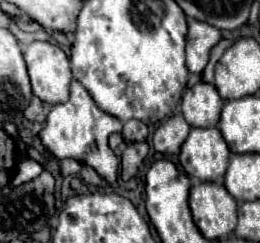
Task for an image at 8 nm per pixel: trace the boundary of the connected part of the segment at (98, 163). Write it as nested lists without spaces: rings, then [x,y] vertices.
[[[72,80],[70,84],[70,100],[64,104],[56,104],[46,118],[44,128],[40,130],[40,142],[42,146],[52,154],[52,158],[56,160],[64,160],[64,158],[74,158],[80,164],[86,160],[88,166],[96,168],[96,172],[106,178],[110,184],[116,182],[118,176],[118,158],[116,154],[110,150],[108,146],[108,136],[113,133],[120,132],[122,124],[118,118],[104,114],[92,100],[92,96],[88,94],[88,90],[78,82]]]

